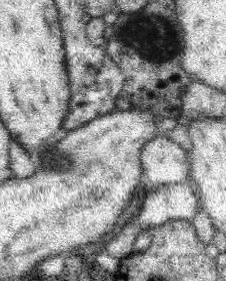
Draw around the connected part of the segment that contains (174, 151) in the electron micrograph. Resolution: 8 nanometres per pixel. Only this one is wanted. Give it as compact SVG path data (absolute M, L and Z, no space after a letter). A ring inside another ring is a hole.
M161 133L150 140L142 148L140 156L146 183L153 187L185 181L190 171L186 151L166 134Z

